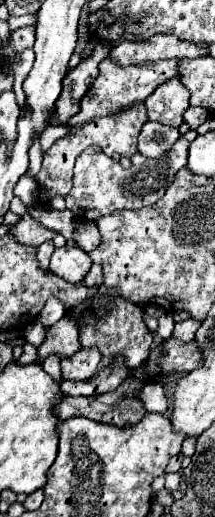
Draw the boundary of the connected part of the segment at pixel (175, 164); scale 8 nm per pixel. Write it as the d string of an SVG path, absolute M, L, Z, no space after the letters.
M189 130L171 146L171 150L167 150L163 160L149 158L143 166L139 168L131 166L129 170L121 168L117 160L105 156L97 146L87 148L83 154L79 154L75 162L73 188L65 198L67 208L77 216L77 220L97 220L115 210L123 210L123 208L135 210L135 208L155 204L165 194L167 186L173 182L173 176L187 164L187 148L193 138L197 138L197 132Z

